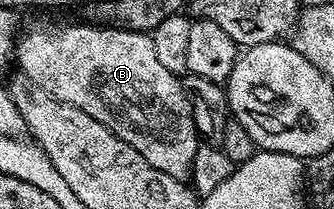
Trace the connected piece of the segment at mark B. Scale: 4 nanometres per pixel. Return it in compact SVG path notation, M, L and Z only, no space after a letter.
M81 21L70 22L67 26L57 26L50 22L47 26L32 27L26 35L23 33L16 42L16 66L30 77L28 82L31 87L50 94L64 104L80 108L80 112L88 112L92 120L100 120L100 124L120 136L120 140L136 148L136 152L140 152L140 156L144 156L152 168L160 168L160 172L168 172L168 176L173 178L189 179L200 139L192 120L192 108L186 99L182 78L168 72L168 68L156 60L156 48L149 33Z

